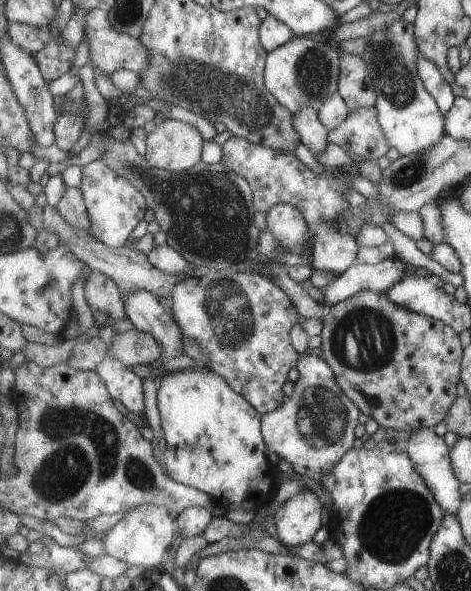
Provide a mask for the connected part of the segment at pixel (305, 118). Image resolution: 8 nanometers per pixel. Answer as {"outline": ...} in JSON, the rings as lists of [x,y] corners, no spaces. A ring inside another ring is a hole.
{"outline":[[[306,108],[294,115],[294,127],[314,155],[324,154],[330,146],[330,130],[320,121],[314,108]]]}

